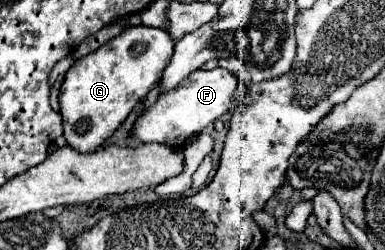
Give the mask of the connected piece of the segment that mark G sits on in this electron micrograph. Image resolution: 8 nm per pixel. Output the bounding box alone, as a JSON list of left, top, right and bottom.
[59,27,173,153]

